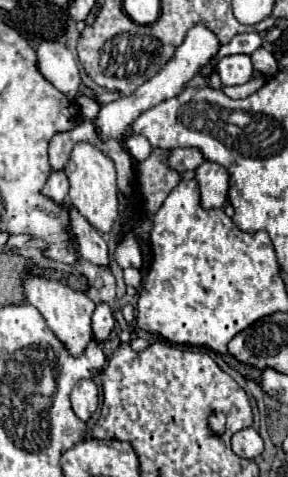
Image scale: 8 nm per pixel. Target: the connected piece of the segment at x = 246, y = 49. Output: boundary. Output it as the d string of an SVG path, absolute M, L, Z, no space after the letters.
M249 32L249 34L237 34L229 44L221 46L217 58L221 56L229 56L229 54L253 54L257 48L261 46L261 36L257 32Z

